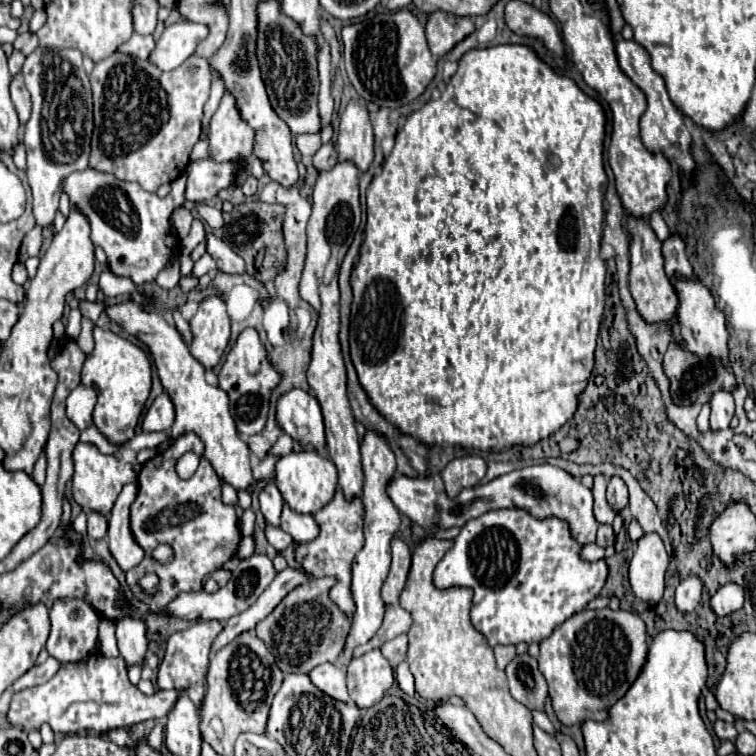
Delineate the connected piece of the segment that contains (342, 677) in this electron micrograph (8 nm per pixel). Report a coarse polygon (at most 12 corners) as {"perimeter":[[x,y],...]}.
{"perimeter":[[323,663],[309,673],[311,683],[335,701],[351,703],[347,673]]}

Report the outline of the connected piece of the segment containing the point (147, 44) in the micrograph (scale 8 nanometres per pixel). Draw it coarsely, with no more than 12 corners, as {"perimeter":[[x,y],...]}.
{"perimeter":[[139,35],[119,45],[117,51],[147,59],[155,47],[151,35]]}

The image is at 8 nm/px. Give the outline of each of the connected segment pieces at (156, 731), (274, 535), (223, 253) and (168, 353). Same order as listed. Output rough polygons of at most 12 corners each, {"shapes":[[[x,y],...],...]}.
{"shapes":[[[155,725],[147,741],[155,751],[161,751],[164,729]],[[265,525],[267,541],[283,551],[293,543],[291,535],[287,535],[279,527]],[[211,231],[207,253],[225,273],[245,273],[245,263]],[[127,299],[105,313],[143,341],[175,403],[173,439],[193,431],[215,473],[253,483],[227,393],[205,381],[181,333]]]}

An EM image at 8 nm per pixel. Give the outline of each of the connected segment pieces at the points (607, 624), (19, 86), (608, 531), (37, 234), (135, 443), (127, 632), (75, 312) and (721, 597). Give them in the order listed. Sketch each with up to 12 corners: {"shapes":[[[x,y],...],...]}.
{"shapes":[[[585,609],[541,641],[563,725],[605,721],[649,643],[639,615]],[[23,75],[11,81],[11,99],[21,125],[31,117],[32,101]],[[599,525],[597,545],[615,545],[617,537],[611,525]],[[35,225],[23,243],[21,259],[39,255],[41,249],[41,227]],[[139,433],[125,447],[133,451],[157,447],[167,433]],[[137,617],[117,623],[117,643],[127,665],[147,653],[145,623]],[[79,308],[71,309],[65,333],[77,339],[81,331]],[[727,583],[713,595],[711,607],[725,615],[743,607],[743,589]]]}

